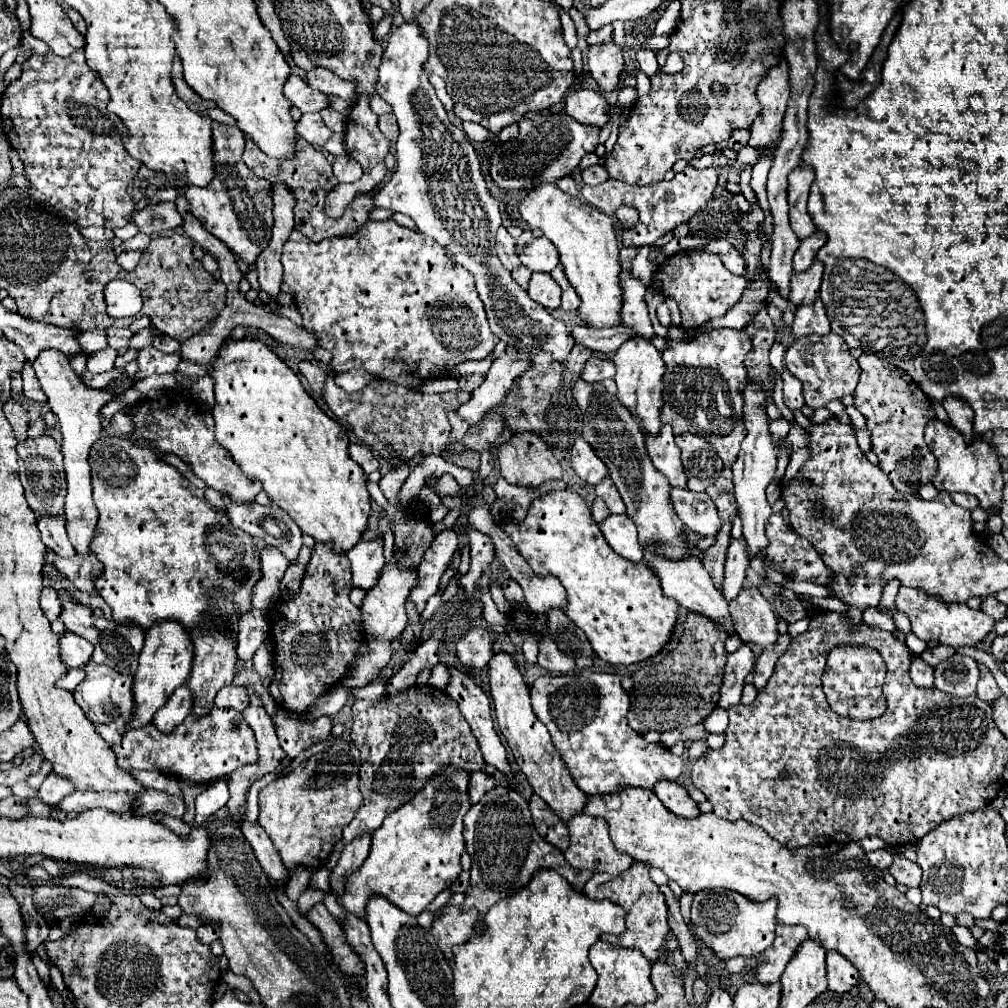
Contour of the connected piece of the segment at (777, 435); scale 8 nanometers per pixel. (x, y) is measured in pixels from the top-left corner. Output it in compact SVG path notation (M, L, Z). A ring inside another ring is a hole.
M786 419L772 421L772 423L770 423L770 435L772 435L774 447L778 447L778 445L784 441L784 437L788 435L788 431L790 431L790 423L788 423Z

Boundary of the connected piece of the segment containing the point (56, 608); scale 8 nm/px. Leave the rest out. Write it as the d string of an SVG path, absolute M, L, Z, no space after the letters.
M44 589L40 597L40 605L50 621L54 621L60 615L60 595L54 589Z

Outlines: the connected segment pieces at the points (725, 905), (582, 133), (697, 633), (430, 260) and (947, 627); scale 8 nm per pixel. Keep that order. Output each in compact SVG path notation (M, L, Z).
M700 891L694 895L690 929L704 947L714 951L718 961L728 961L732 957L756 957L768 949L774 941L776 929L776 899L764 903L752 903L736 891Z
M552 113L534 123L522 119L518 127L518 137L512 139L512 143L502 145L500 151L492 153L488 169L498 189L514 197L522 197L526 191L538 187L540 183L554 183L564 175L570 175L586 153L594 153L600 135L596 127L584 127L566 113Z
M688 613L682 627L684 631L676 639L672 639L664 657L662 653L658 653L652 659L632 667L630 677L634 685L628 691L628 725L638 735L646 735L648 731L664 733L702 723L718 705L722 671L728 657L724 649L724 641L728 635L724 633L724 629L716 627L716 623L696 613Z
M368 221L352 237L334 237L334 239L324 239L320 243L312 243L300 231L292 231L292 235L286 241L284 251L282 251L284 283L294 289L294 301L296 301L298 311L302 313L302 319L304 319L302 327L308 329L310 333L314 333L318 347L324 347L324 349L332 351L334 357L332 357L328 367L334 373L344 373L344 371L360 367L360 369L364 369L366 373L370 373L374 377L380 377L380 379L386 379L386 381L394 381L394 383L404 385L408 389L418 389L426 379L460 377L460 373L456 371L456 365L460 365L464 361L484 359L484 357L488 357L494 351L498 339L490 331L490 325L488 325L488 319L486 319L486 313L484 313L484 305L482 305L482 301L478 297L478 291L474 287L474 277L464 267L454 263L446 255L446 251L438 243L434 243L434 239L430 239L430 237L426 237L422 233L410 231L406 227L400 227L396 221Z
M902 587L896 597L896 609L904 611L910 617L912 633L928 643L942 643L950 647L976 647L996 625L994 619L988 619L984 611L970 609L964 603L944 603L940 599L932 599L924 591L914 591Z

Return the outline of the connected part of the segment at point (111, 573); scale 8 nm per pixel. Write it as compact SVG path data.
M100 439L92 445L90 467L94 505L100 513L90 551L104 565L96 589L112 609L112 619L120 625L140 625L142 629L158 621L180 621L186 631L192 631L210 613L212 621L222 621L236 631L240 615L254 609L252 589L262 579L260 561L254 559L252 537L232 527L226 513L212 507L200 489L146 447L134 447L126 439Z

